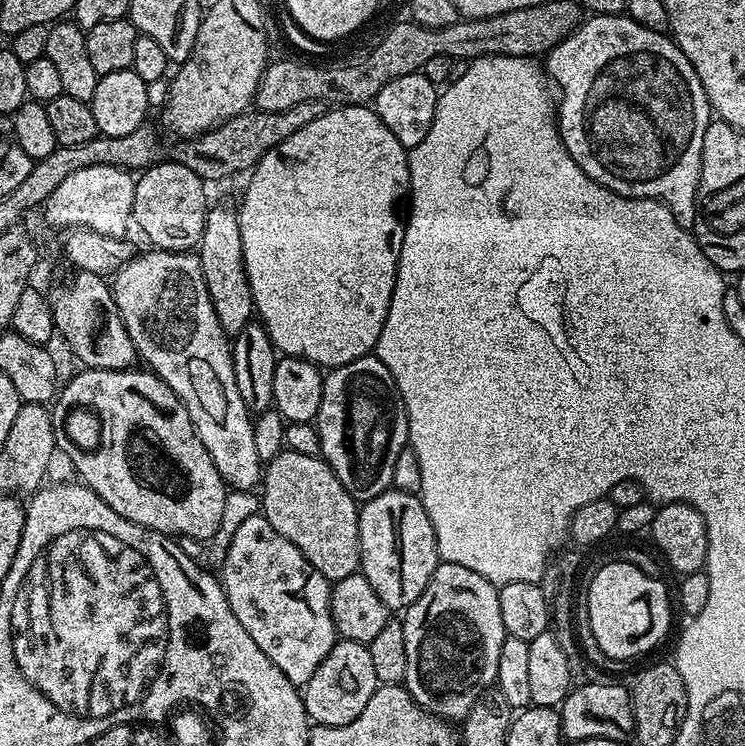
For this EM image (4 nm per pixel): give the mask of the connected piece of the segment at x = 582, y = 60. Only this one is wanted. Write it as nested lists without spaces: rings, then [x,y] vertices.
[[[627,14],[618,16],[594,16],[589,15],[581,23],[575,32],[558,46],[554,46],[552,51],[547,53],[546,72],[553,81],[560,83],[560,88],[564,91],[564,97],[558,100],[558,127],[560,129],[560,141],[566,146],[570,158],[578,162],[578,166],[594,182],[606,186],[623,196],[632,196],[635,200],[661,200],[678,218],[678,222],[683,228],[691,229],[696,222],[696,195],[700,185],[700,171],[702,170],[702,138],[706,138],[708,125],[714,119],[712,105],[708,103],[708,95],[694,70],[694,66],[682,54],[682,50],[676,45],[676,41],[671,35],[646,30],[646,26],[638,26]]]

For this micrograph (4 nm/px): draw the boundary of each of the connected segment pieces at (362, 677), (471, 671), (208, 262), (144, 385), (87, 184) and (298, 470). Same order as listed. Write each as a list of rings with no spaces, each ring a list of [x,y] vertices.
[[[339,639],[314,672],[314,677],[304,686],[302,695],[308,719],[320,725],[344,726],[362,714],[363,707],[370,702],[379,685],[368,646]]]
[[[437,563],[422,594],[402,616],[406,634],[403,685],[431,716],[462,722],[474,702],[496,683],[498,653],[506,635],[498,610],[498,588],[466,566]]]
[[[213,207],[209,211],[198,245],[198,255],[202,266],[202,278],[206,278],[206,290],[210,294],[214,314],[218,314],[222,330],[229,334],[240,332],[242,326],[246,326],[253,319],[254,309],[250,282],[244,269],[240,218],[233,209],[231,212],[228,208]]]
[[[84,368],[65,388],[63,385],[59,389],[54,407],[51,409],[57,449],[62,453],[62,456],[64,452],[65,458],[80,471],[79,479],[96,491],[104,499],[106,506],[110,506],[118,514],[122,514],[122,518],[126,518],[138,526],[146,526],[155,532],[163,532],[165,536],[173,538],[189,536],[192,540],[211,541],[215,532],[219,530],[223,504],[226,502],[229,489],[226,487],[224,479],[218,474],[218,466],[214,466],[214,458],[210,458],[206,446],[202,446],[202,438],[198,438],[190,414],[184,403],[174,394],[174,390],[170,390],[170,386],[166,386],[166,382],[159,380],[155,372],[151,370],[136,371]]]
[[[112,164],[86,166],[82,170],[74,170],[70,178],[59,184],[58,190],[50,194],[44,211],[49,222],[57,224],[61,230],[89,228],[98,234],[124,238],[129,235],[128,224],[130,228],[133,223],[135,189],[136,180],[127,168],[115,168]]]
[[[283,451],[267,461],[262,472],[262,514],[330,582],[350,578],[360,567],[358,501],[342,486],[320,456]]]

